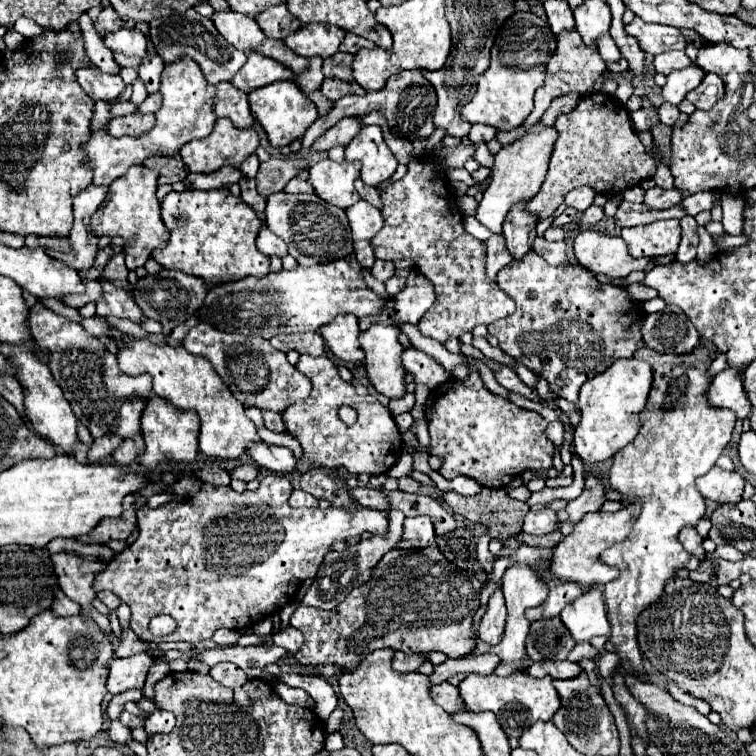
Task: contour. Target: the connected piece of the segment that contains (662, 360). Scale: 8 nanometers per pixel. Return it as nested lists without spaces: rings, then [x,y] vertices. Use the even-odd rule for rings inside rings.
[[[701,346],[685,356],[641,348],[635,352],[635,358],[653,366],[655,380],[647,406],[639,416],[641,428],[637,438],[613,456],[609,484],[623,496],[621,504],[639,502],[641,514],[631,534],[623,542],[607,548],[599,560],[621,570],[619,578],[603,588],[607,618],[611,622],[609,642],[621,660],[619,668],[633,672],[633,676],[643,682],[647,672],[637,642],[637,618],[647,606],[659,600],[665,584],[675,578],[675,570],[685,568],[691,560],[691,554],[681,546],[677,534],[681,528],[697,526],[705,516],[707,506],[695,488],[695,480],[715,466],[731,440],[737,418],[729,410],[705,404],[705,392],[711,384],[707,368],[713,356]]]

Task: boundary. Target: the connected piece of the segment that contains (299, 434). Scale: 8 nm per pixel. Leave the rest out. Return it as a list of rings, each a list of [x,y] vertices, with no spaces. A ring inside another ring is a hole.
[[[301,354],[295,368],[311,380],[313,392],[309,394],[309,398],[291,404],[283,412],[283,420],[287,432],[293,434],[301,442],[305,454],[309,454],[309,460],[317,460],[317,464],[323,464],[327,468],[345,468],[349,474],[355,476],[363,472],[387,472],[399,460],[403,450],[401,432],[397,430],[389,408],[385,408],[371,394],[359,396],[355,392],[355,386],[339,376],[335,364],[327,356]],[[343,404],[357,410],[357,422],[353,426],[345,426],[337,414],[339,406]]]

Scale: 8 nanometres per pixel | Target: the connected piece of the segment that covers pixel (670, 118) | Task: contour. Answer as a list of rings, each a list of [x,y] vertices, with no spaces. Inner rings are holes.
[[[663,102],[657,112],[659,112],[659,120],[665,122],[667,126],[673,126],[675,120],[679,118],[679,108],[673,106],[673,104],[665,104],[665,102]]]

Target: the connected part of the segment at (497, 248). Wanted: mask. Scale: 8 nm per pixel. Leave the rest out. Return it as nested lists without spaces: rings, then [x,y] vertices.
[[[493,236],[485,242],[485,246],[487,246],[487,278],[491,284],[495,284],[497,272],[513,260],[513,258],[509,258],[503,242],[505,242],[503,236]]]

